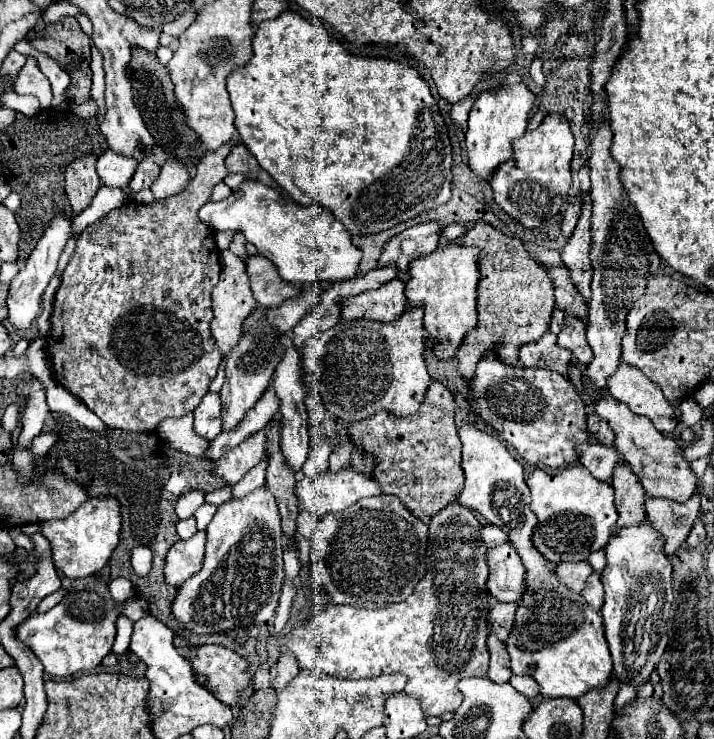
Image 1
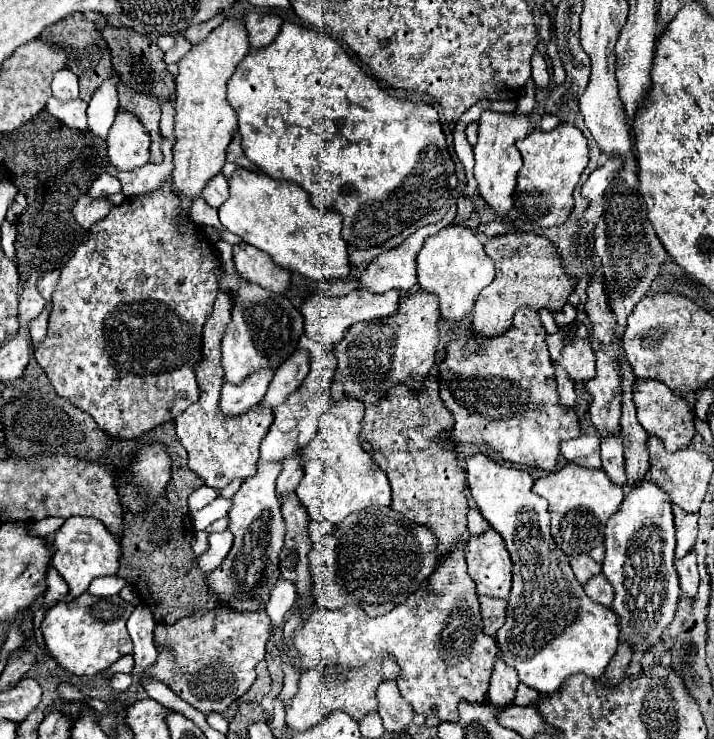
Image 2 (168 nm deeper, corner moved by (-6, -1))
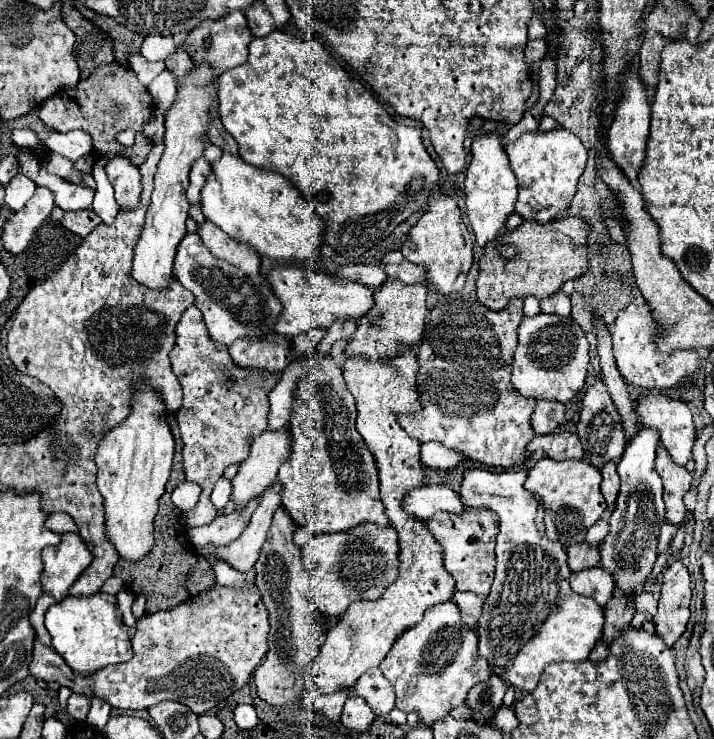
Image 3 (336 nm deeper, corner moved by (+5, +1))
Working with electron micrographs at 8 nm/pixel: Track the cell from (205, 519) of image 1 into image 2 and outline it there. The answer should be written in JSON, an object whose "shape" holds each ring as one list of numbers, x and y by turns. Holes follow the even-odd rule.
{"shape":[[217,497,213,503,209,503,207,507,199,509,193,513,193,525,197,531,205,529,207,525,211,525,213,521,221,519,227,515,227,511,231,509,231,499,223,499,223,497]]}

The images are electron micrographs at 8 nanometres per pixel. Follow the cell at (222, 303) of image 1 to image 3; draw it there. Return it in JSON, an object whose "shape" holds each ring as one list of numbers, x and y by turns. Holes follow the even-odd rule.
{"shape":[[188,307,176,323,176,341,170,353,172,369,184,391,184,405,176,419,184,441,184,473,188,481,202,487,200,501,186,512,188,529,211,523,217,510,210,501,214,483,232,463,242,463,250,453,250,443,268,427,268,393,280,379,280,373,242,369,234,365,228,347,212,341,196,307]]}

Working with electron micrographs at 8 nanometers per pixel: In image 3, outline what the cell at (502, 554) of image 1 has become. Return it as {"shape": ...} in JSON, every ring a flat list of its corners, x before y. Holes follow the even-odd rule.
{"shape":[[464,509,462,515,452,513,436,513,426,519,426,527,432,531,436,541,444,549,444,569,454,577,458,591,472,591,476,595,486,597,490,593,494,565,496,565,496,533,498,533,498,517,488,509]]}

